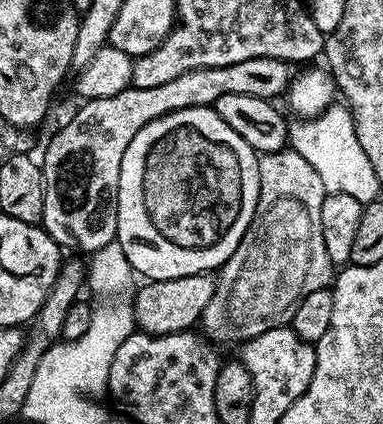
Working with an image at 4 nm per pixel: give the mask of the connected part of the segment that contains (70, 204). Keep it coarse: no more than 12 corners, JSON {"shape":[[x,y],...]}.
{"shape":[[294,63],[183,72],[82,101],[45,150],[40,225],[66,251],[117,237],[139,128],[219,96],[276,99]]}

